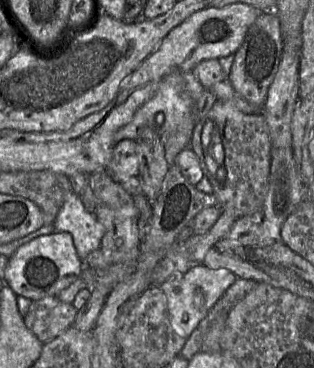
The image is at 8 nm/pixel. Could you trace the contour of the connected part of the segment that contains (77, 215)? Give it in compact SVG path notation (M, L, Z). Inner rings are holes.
M72 191L66 196L53 226L56 232L68 232L72 235L77 254L82 260L101 247L101 240L106 232L95 215L85 209L81 196Z

